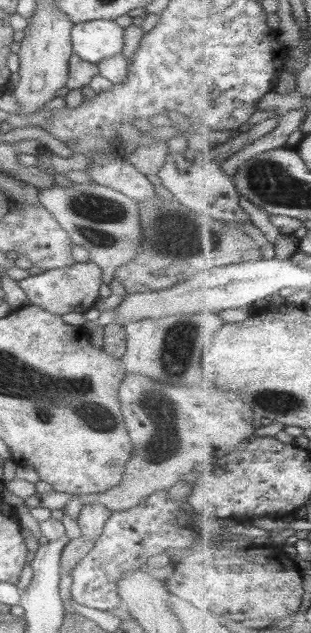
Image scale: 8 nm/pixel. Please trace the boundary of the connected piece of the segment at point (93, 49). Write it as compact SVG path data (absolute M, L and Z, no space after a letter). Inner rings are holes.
M108 19L75 23L70 32L72 53L89 63L120 53L124 30Z

